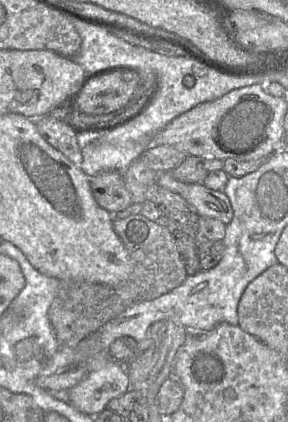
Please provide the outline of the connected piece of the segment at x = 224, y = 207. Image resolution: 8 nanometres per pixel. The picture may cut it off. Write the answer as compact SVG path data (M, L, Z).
M187 184L181 195L201 217L220 220L227 225L233 218L229 198L221 191L215 191L202 184Z

